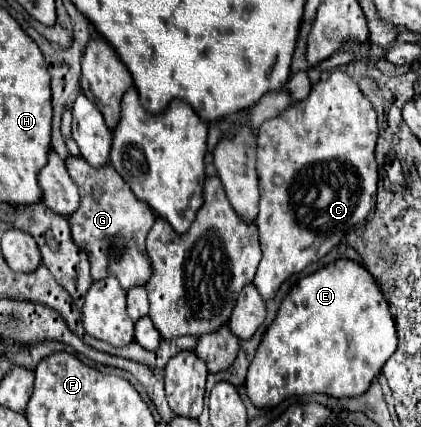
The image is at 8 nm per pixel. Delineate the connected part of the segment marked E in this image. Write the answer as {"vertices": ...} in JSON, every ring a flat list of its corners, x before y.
{"vertices":[[338,259,338,261,334,261,334,263,326,265,326,267,322,267,320,271,316,271,316,273,312,273,312,275,300,279,298,285,294,285,292,291,282,299,282,305,280,305,280,309,278,309,278,315,274,317,272,325,270,325,268,331,264,333,262,343,260,343,260,347,258,347,258,351,256,351,256,355,254,355,252,363,250,363,250,367,248,367,248,375,246,375,246,383,244,383,244,385,246,385,246,393,248,393,250,401,252,401,256,407,274,407,274,405,282,403,284,399,288,399,288,397,292,397,292,395,312,395,312,393,324,393,324,395,336,397,336,399,360,397,360,395,364,395,364,391,368,391,372,379,380,375,380,371,382,371,386,359,396,351,396,343,398,343,398,339,396,339,394,317,392,317,392,313,390,313,390,307,388,307,388,303,386,303,386,299,384,299,384,295,382,295,382,291,380,291,380,287,378,287,378,283,374,281,374,277,372,277,362,265,358,265,358,263,350,261,350,259]]}

